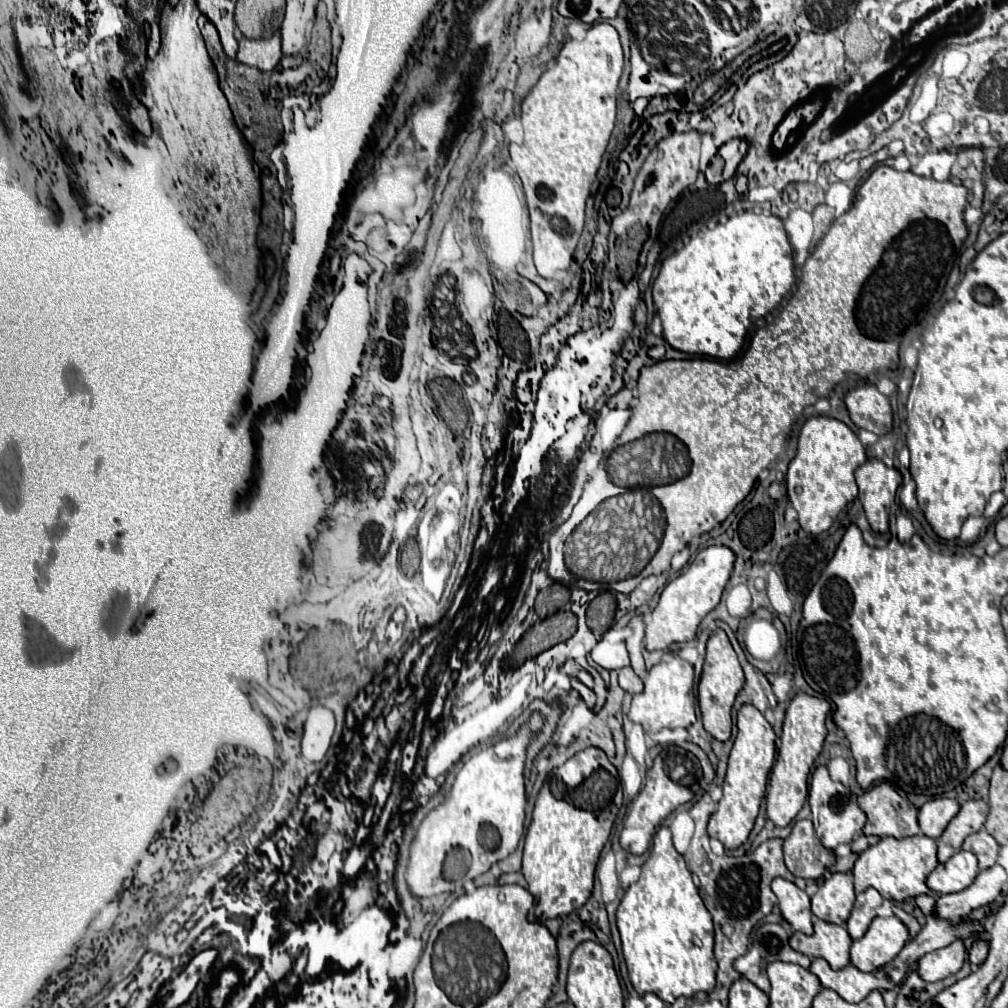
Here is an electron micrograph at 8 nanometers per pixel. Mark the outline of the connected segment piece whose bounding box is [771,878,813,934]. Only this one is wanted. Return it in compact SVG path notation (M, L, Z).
M775 878L771 888L779 900L783 918L793 926L793 930L799 930L803 934L813 934L809 896L805 894L805 890L797 888L793 882L785 878Z

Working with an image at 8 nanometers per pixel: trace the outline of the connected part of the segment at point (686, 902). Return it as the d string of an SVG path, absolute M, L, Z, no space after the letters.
M661 826L653 838L653 848L651 848L651 854L647 858L647 862L641 866L641 876L635 884L631 884L627 890L625 890L625 896L617 908L617 928L619 928L619 934L621 934L621 942L623 942L623 956L625 956L625 964L627 964L627 970L629 970L629 980L633 988L637 990L637 994L645 994L645 992L653 992L657 994L663 1002L669 1002L673 1004L675 998L679 996L693 996L695 992L711 992L713 986L715 986L715 972L717 972L717 960L713 956L713 922L711 922L711 914L707 912L701 896L699 896L699 890L697 886L693 884L691 880L691 872L689 868L685 866L685 860L683 856L673 848L673 842L671 842L671 832L669 828Z

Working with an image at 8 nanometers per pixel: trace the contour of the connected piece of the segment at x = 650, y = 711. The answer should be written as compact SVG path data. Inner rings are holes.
M681 658L655 664L647 674L645 690L633 696L629 720L641 724L649 734L659 732L661 728L689 728L695 722L693 680L693 666Z

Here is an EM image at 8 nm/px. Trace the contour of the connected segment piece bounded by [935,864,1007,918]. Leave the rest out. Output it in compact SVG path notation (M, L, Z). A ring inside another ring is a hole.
M995 864L989 870L979 872L973 884L967 886L965 890L939 896L935 902L935 914L939 914L939 918L967 916L971 910L995 902L1005 888L1007 888L1007 874L999 864Z

